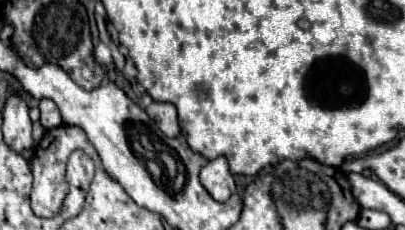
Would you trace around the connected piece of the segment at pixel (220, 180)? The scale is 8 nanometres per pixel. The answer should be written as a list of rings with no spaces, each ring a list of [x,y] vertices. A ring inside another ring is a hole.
[[[217,157],[209,161],[201,169],[201,183],[209,191],[209,195],[217,201],[227,201],[229,195],[235,191],[233,173],[229,169],[229,163],[225,157]]]

